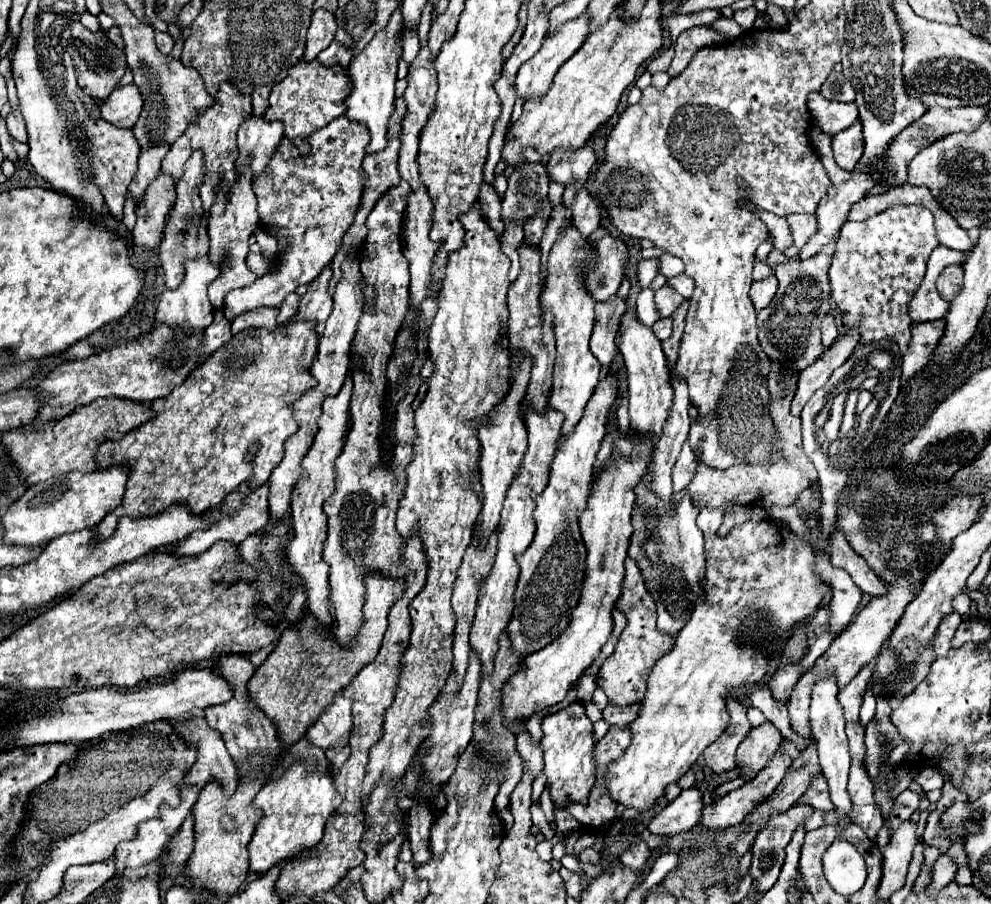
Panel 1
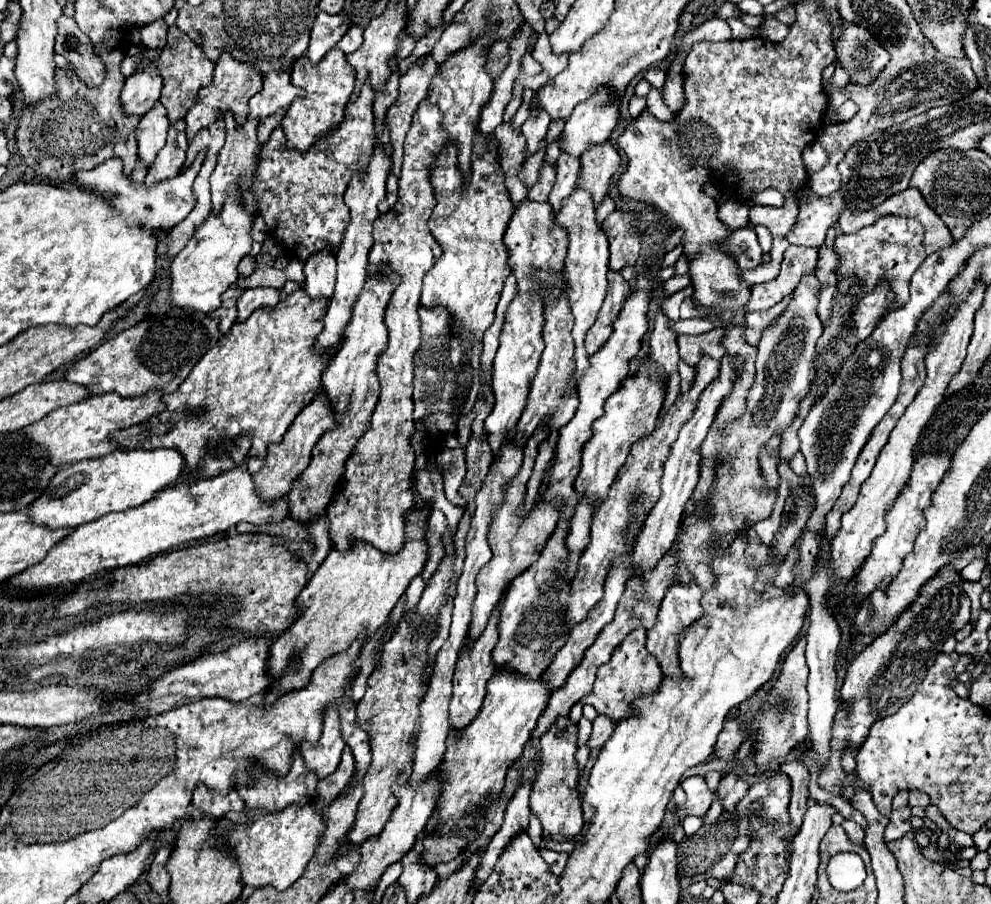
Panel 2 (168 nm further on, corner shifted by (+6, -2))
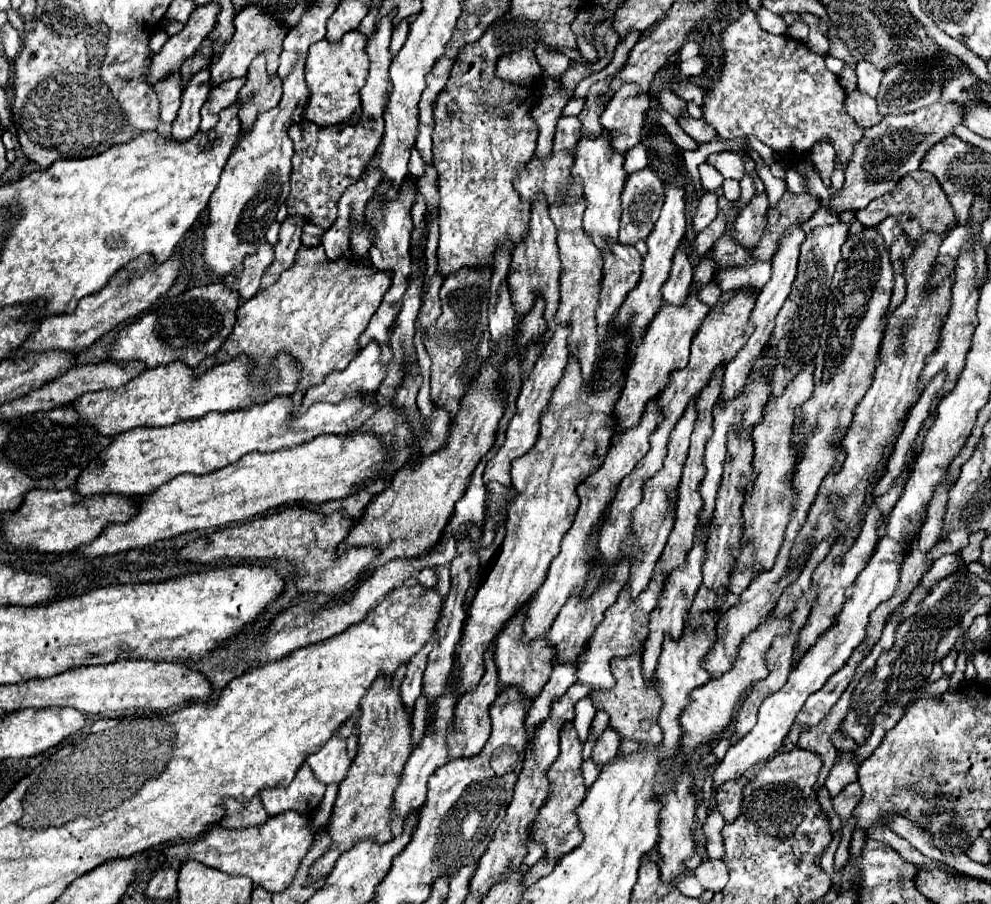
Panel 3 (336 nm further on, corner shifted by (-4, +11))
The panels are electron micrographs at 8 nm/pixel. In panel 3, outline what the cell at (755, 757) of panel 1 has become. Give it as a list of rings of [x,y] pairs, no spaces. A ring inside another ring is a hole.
[[[736,779],[736,781],[728,781],[728,785],[722,785],[716,793],[714,793],[714,801],[722,813],[722,817],[726,819],[726,823],[732,823],[738,813],[740,813],[740,805],[742,805],[742,791],[748,785],[748,779]]]

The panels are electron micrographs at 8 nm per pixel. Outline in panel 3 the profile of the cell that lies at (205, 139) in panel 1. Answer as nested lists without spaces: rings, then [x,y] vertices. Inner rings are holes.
[[[250,5],[248,9],[242,9],[236,17],[234,17],[234,35],[230,39],[230,43],[224,47],[222,57],[218,59],[216,65],[212,65],[210,69],[210,89],[214,89],[216,85],[234,79],[234,77],[246,77],[246,71],[252,63],[254,57],[264,55],[266,63],[268,63],[268,75],[272,77],[278,69],[278,55],[282,49],[282,39],[286,35],[286,29],[280,27],[270,15],[262,13],[258,7]]]

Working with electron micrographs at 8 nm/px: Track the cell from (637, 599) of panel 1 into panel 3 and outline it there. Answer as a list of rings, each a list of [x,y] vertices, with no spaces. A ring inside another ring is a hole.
[[[632,653],[630,657],[614,657],[610,661],[612,675],[616,679],[616,685],[608,691],[592,691],[590,699],[594,701],[596,709],[604,709],[610,715],[610,725],[620,733],[622,737],[622,749],[634,751],[640,745],[660,745],[660,709],[662,709],[662,697],[658,693],[656,679],[648,679],[642,675],[642,653]]]

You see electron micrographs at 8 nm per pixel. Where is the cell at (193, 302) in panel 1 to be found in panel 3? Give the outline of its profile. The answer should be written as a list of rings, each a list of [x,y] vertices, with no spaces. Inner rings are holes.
[[[300,61],[288,79],[284,79],[284,93],[280,103],[256,119],[250,133],[242,137],[226,161],[220,183],[208,203],[208,225],[204,229],[202,259],[210,273],[218,277],[238,277],[244,269],[244,259],[250,253],[256,253],[258,245],[266,241],[264,235],[274,221],[280,203],[286,201],[290,191],[290,157],[294,151],[286,131],[296,121],[302,121],[302,109],[308,101],[308,95],[310,93],[304,81],[304,61]]]

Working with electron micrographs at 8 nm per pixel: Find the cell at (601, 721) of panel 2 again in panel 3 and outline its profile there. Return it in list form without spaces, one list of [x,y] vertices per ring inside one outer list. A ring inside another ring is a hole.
[[[608,725],[596,739],[596,745],[592,749],[592,759],[598,763],[598,767],[602,767],[618,753],[618,747],[620,747],[620,735],[614,727]]]

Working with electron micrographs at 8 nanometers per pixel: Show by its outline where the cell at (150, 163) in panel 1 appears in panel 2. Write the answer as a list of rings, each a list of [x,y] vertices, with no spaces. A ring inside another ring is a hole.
[[[156,102],[140,120],[138,130],[136,130],[136,140],[138,140],[138,156],[150,166],[158,154],[158,150],[166,142],[166,132],[168,132],[168,116],[166,108]]]

